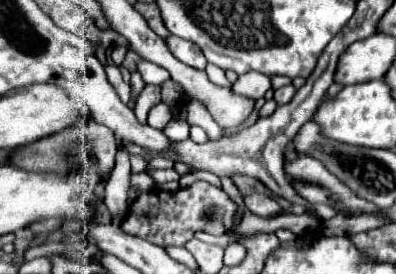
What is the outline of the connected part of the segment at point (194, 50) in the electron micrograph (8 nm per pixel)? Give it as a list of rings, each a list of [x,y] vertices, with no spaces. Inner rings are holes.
[[[170,35],[170,37],[166,39],[166,43],[168,43],[172,55],[174,55],[176,59],[180,59],[182,63],[186,63],[186,65],[190,65],[190,67],[196,67],[196,69],[204,69],[204,67],[206,67],[208,61],[206,61],[204,53],[202,53],[198,47],[194,47],[194,43],[190,43],[190,41],[186,41],[186,39],[178,39],[178,37],[174,37],[174,35]]]

